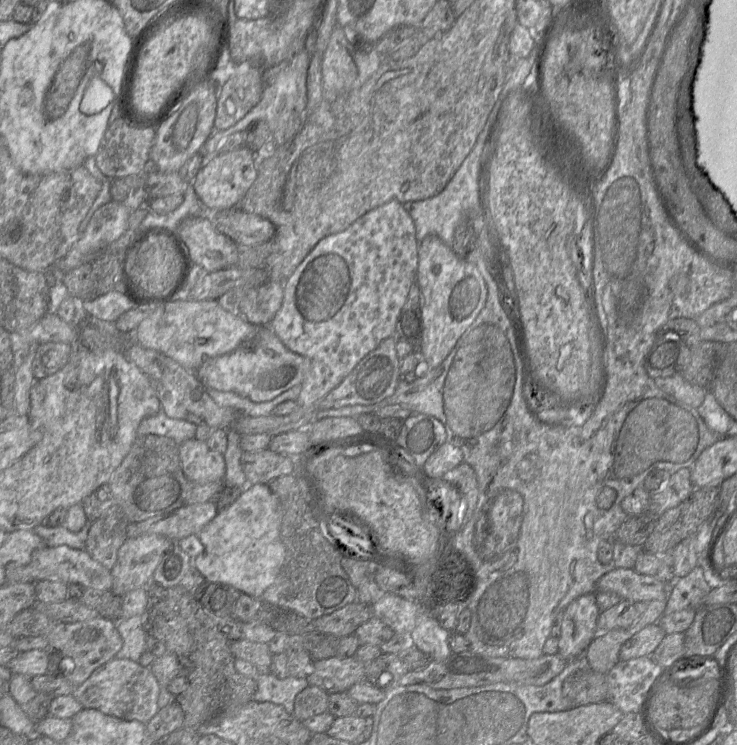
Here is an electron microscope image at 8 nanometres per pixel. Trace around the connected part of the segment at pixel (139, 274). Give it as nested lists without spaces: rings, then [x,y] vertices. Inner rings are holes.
[[[151,235],[139,244],[126,261],[126,272],[139,295],[174,293],[183,283],[189,266],[184,251],[166,235]]]

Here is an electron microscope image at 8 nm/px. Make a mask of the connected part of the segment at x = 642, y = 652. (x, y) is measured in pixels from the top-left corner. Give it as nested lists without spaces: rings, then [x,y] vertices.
[[[657,624],[644,627],[621,646],[619,661],[649,657],[665,635],[665,632]]]

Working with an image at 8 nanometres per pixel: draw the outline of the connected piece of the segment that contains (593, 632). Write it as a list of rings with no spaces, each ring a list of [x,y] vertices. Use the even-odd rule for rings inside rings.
[[[588,593],[572,601],[562,613],[558,654],[570,661],[584,655],[591,641],[598,635],[596,622],[600,611],[594,593]]]

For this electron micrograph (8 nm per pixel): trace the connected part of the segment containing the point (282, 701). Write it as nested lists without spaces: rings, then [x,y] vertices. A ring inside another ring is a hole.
[[[257,672],[256,681],[257,690],[253,701],[281,705],[289,714],[293,714],[296,695],[309,685],[306,678],[293,676],[278,678],[272,673],[259,674]]]

